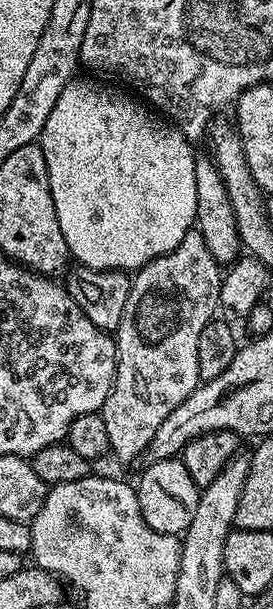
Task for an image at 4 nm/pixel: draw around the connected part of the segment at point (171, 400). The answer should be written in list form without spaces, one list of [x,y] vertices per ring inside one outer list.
[[[190,230],[178,242],[173,252],[168,252],[151,262],[147,262],[142,268],[136,269],[132,273],[133,285],[131,286],[131,294],[127,294],[127,306],[123,309],[123,318],[119,318],[119,326],[115,333],[117,342],[117,373],[113,379],[107,402],[100,411],[103,422],[107,422],[109,451],[114,457],[117,455],[123,463],[129,464],[132,460],[137,459],[140,461],[144,457],[151,438],[155,438],[155,430],[159,430],[159,426],[163,426],[163,421],[167,419],[167,414],[171,414],[171,410],[175,410],[175,406],[179,406],[184,402],[195,391],[198,384],[202,383],[202,378],[199,374],[199,334],[203,334],[203,326],[207,326],[207,322],[214,319],[215,313],[218,311],[222,277],[222,265],[218,264],[217,260],[212,257],[211,251],[207,250],[207,244],[203,242],[203,236],[198,230]]]

